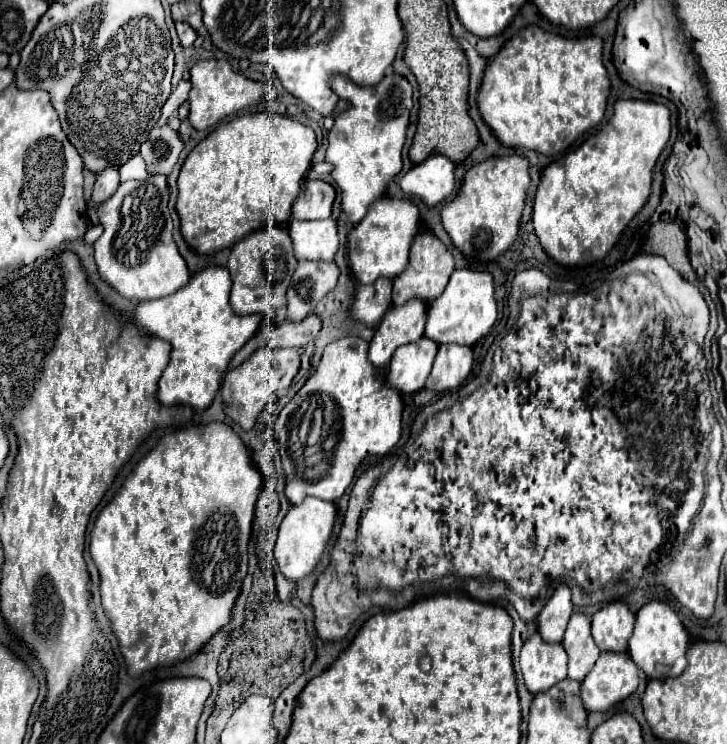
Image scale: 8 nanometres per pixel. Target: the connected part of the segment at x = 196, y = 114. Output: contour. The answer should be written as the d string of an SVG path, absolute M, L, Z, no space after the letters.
M208 59L200 61L192 67L192 91L190 91L190 123L196 129L208 129L220 119L242 111L248 105L254 105L262 97L262 87L256 81L250 81L238 73L232 71L228 61L218 61L218 59Z

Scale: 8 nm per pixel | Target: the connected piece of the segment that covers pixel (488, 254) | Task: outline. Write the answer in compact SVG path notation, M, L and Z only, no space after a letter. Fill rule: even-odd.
M520 155L488 157L466 171L458 195L442 209L442 225L454 247L466 257L492 261L502 255L518 237L518 223L530 185L528 159Z

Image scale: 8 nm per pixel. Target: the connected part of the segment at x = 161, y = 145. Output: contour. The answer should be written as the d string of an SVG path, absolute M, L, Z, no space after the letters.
M168 125L166 127L154 127L150 133L150 139L140 147L140 155L146 161L148 173L164 173L168 175L172 167L178 161L178 155L182 151L184 143L180 141L178 133L172 131Z

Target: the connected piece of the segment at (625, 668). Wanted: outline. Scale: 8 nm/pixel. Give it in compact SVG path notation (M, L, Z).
M602 653L592 673L582 681L580 699L588 713L604 713L638 689L638 667L628 653Z

